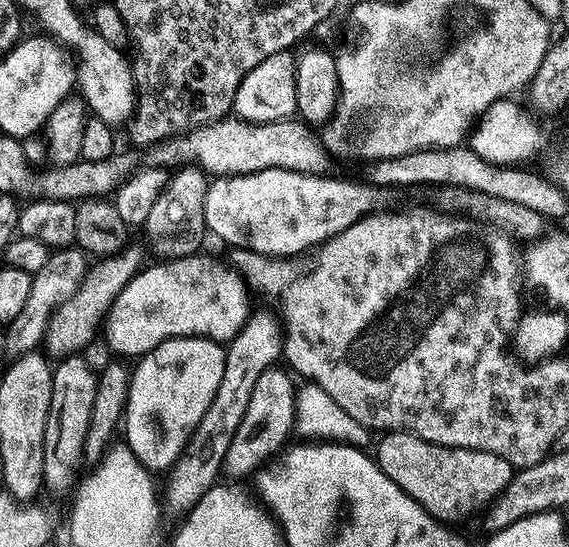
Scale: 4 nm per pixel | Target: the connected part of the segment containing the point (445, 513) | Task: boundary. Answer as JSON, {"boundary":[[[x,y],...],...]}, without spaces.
{"boundary":[[[387,431],[380,437],[383,438],[380,439],[379,446],[377,446],[378,441],[374,446],[374,449],[376,448],[375,453],[373,452],[375,464],[382,473],[389,475],[389,479],[393,479],[393,483],[397,483],[397,487],[401,487],[401,491],[405,491],[405,495],[409,495],[430,517],[440,523],[465,517],[469,513],[478,514],[486,509],[499,496],[499,492],[511,482],[513,476],[511,464],[492,453],[476,449],[445,447],[402,431]]]}

